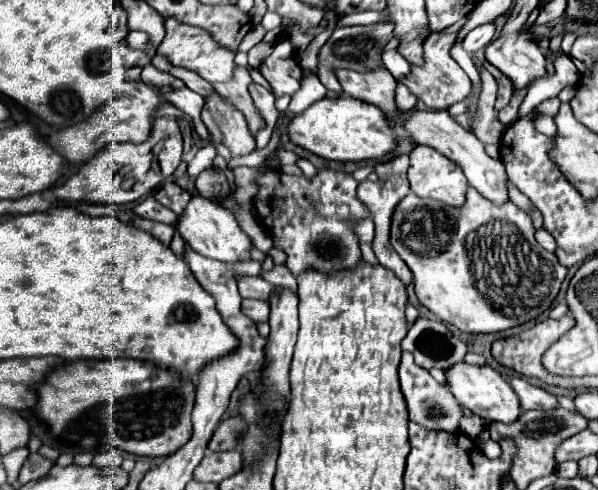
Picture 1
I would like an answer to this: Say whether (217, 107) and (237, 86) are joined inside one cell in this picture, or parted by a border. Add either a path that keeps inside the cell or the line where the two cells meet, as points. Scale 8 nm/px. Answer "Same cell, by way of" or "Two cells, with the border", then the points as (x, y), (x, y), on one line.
Two cells, with the border (214, 89), (223, 98), (226, 98), (227, 102), (235, 106), (237, 110), (242, 111), (243, 116), (247, 119), (247, 126), (249, 126), (250, 131)

